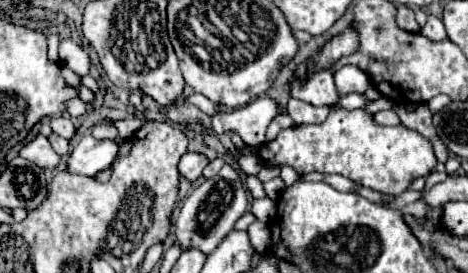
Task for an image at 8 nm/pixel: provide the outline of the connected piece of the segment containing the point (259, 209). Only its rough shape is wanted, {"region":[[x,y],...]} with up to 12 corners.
{"region":[[269,197],[251,205],[259,221],[269,223],[277,213],[277,203]]}

